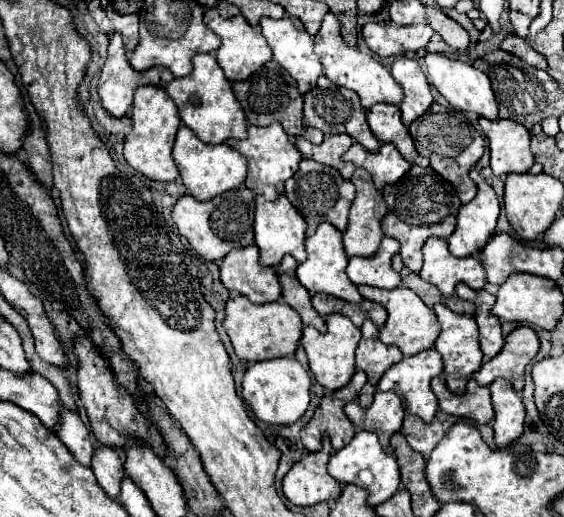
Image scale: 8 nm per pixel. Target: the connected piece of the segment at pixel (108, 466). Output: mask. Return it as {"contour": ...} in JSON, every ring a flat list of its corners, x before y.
{"contour":[[100,445,96,449,96,453,94,453,92,471,94,471,96,479,98,479,98,485,114,501,118,501,120,483,126,477,126,473,124,473,124,461,126,461,124,449,112,449,112,447]]}

